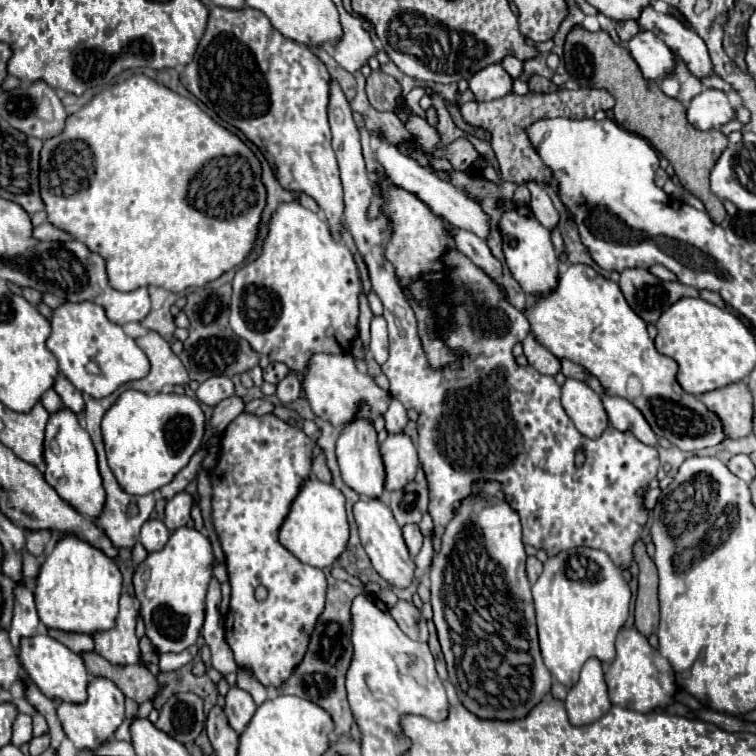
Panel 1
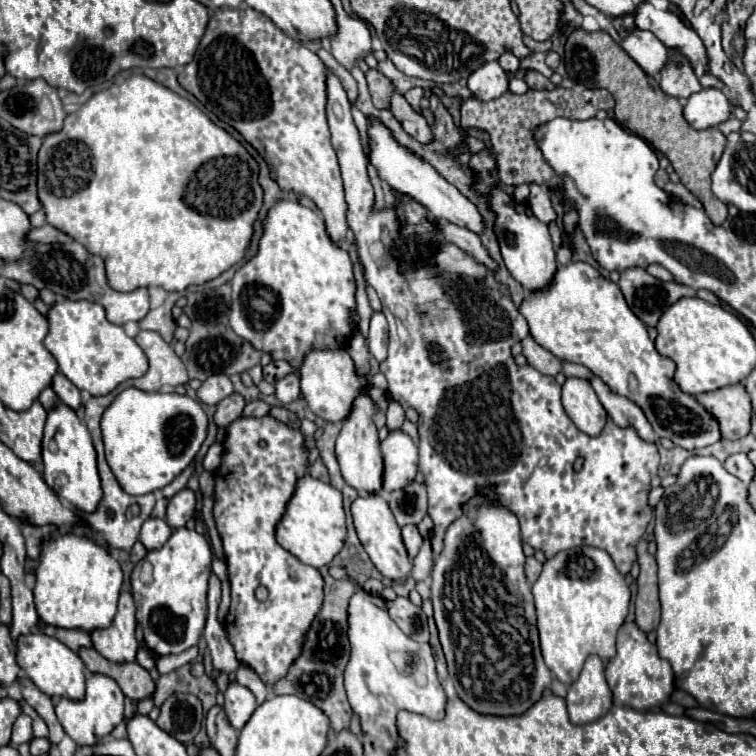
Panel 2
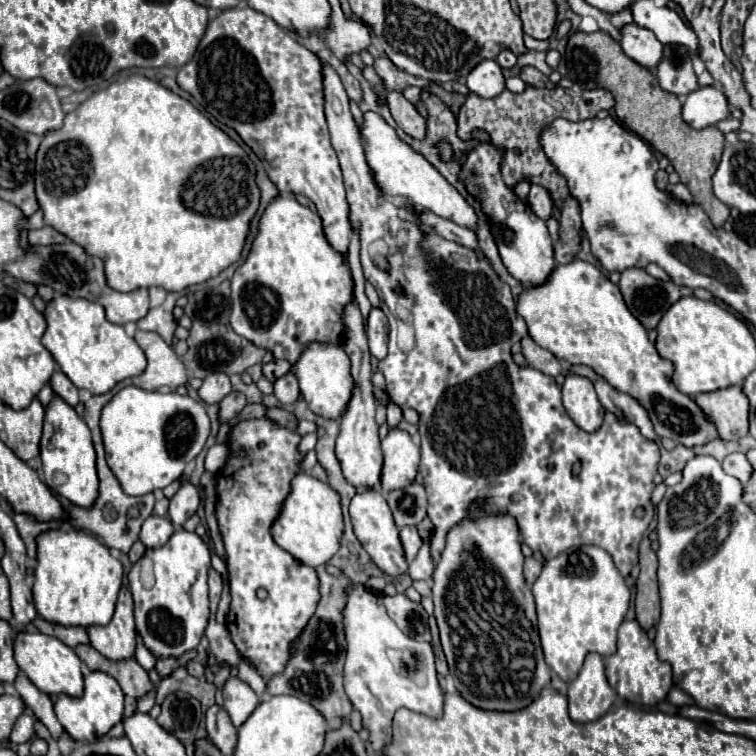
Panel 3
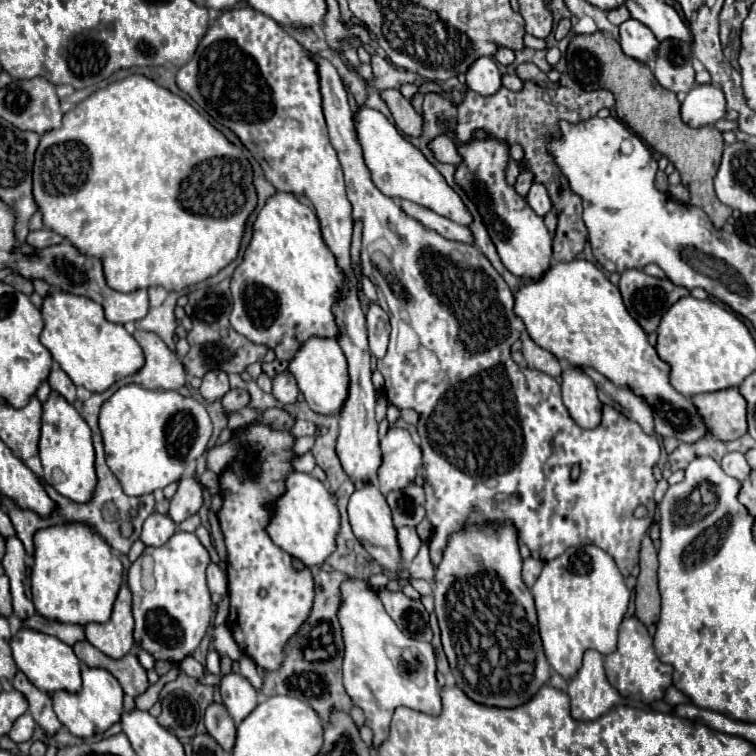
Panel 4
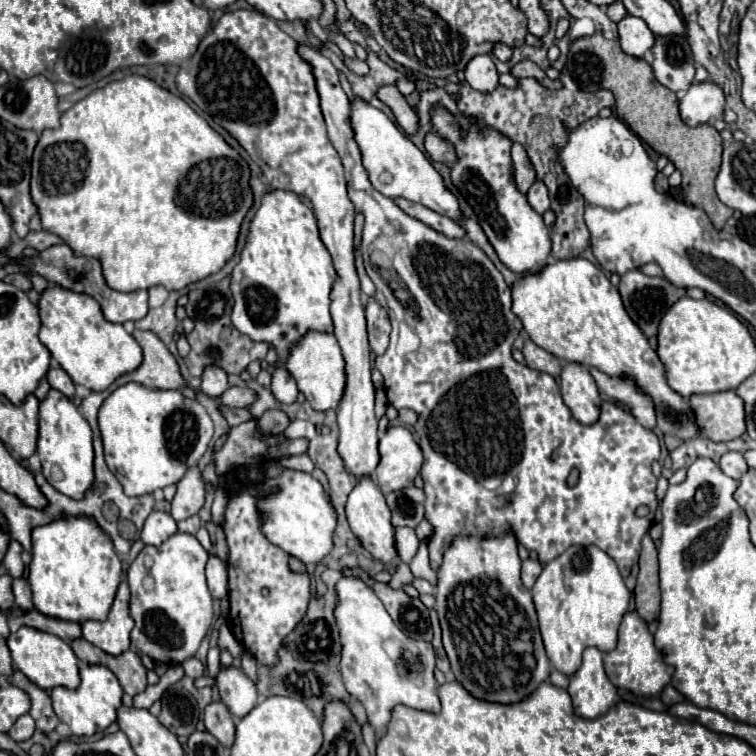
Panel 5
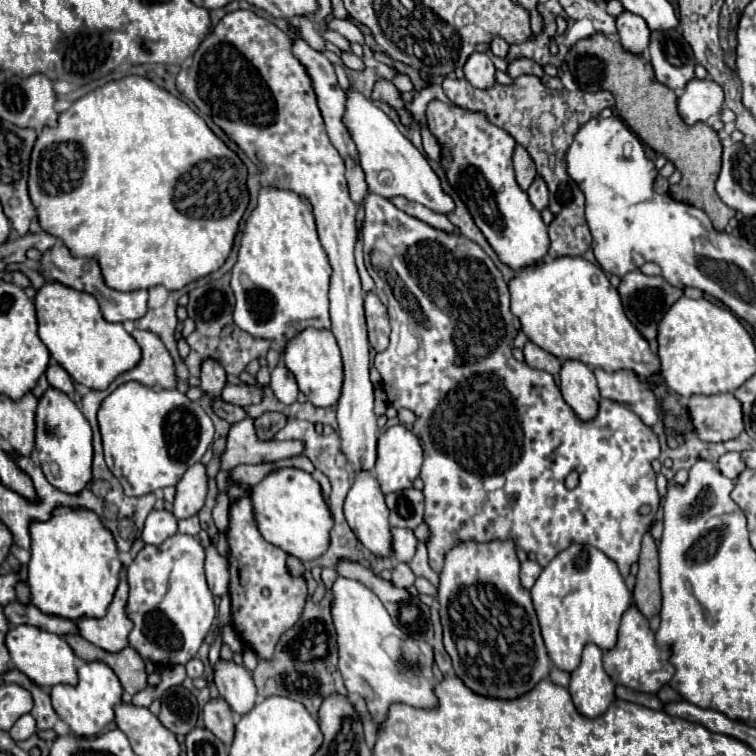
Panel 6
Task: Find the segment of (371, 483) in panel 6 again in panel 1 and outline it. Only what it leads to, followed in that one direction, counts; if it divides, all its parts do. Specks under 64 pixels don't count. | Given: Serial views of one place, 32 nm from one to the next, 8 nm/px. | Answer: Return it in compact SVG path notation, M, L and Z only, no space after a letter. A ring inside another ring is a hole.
M360 498L354 504L352 512L354 512L356 526L358 526L360 542L366 550L366 554L370 556L376 572L390 584L394 584L398 588L406 588L410 584L410 580L414 578L414 560L408 554L408 548L402 538L402 528L396 524L388 504L382 498Z

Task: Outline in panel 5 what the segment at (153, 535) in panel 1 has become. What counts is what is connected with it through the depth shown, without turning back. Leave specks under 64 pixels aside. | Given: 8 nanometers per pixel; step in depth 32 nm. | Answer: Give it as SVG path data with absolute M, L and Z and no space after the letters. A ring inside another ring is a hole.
M154 510L144 522L144 530L142 530L140 538L142 538L144 544L160 546L172 534L176 534L176 520L168 512Z

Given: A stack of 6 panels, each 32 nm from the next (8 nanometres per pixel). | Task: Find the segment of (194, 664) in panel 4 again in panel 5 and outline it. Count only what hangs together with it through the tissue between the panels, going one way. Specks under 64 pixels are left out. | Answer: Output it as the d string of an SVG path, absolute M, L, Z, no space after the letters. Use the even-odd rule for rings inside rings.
M190 658L190 660L186 660L182 666L184 666L186 676L190 676L190 678L200 678L200 676L204 674L204 664L202 664L200 660Z

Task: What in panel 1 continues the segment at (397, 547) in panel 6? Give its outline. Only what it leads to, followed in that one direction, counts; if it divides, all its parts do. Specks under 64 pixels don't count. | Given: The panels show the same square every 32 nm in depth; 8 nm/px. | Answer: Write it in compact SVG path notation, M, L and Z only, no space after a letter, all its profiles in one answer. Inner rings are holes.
M406 524L402 528L402 532L404 532L404 540L406 540L406 546L408 546L408 552L414 558L418 554L418 550L422 548L422 538L424 536L422 536L422 532L420 532L420 528L416 524Z

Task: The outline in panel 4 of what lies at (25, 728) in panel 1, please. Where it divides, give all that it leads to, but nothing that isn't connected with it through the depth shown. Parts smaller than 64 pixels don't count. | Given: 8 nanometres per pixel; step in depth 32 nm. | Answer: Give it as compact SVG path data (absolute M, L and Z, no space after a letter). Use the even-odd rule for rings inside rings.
M24 714L24 716L20 716L20 718L14 722L14 726L12 726L12 730L8 732L8 736L10 736L16 744L20 744L20 742L26 742L26 740L32 738L34 728L36 728L36 722L32 720L32 716L30 716L30 714Z

